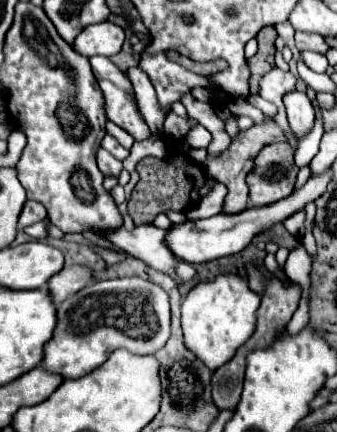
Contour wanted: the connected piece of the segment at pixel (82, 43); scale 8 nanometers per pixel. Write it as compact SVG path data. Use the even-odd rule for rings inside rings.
M103 21L103 23L95 23L95 25L87 25L75 41L75 51L85 55L85 57L93 57L93 55L105 55L111 57L115 53L121 51L121 45L125 41L125 33L121 27Z

